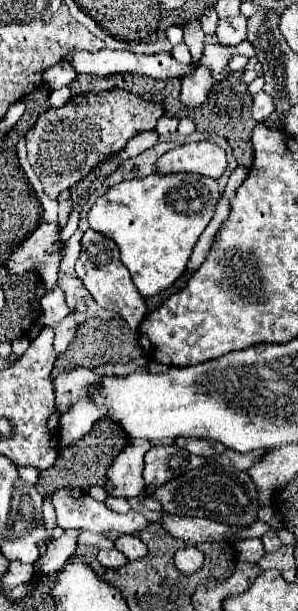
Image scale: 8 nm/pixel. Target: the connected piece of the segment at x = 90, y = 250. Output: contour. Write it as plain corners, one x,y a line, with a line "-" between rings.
88,229
82,237
82,251
80,251
80,259
76,261
76,273
100,307
118,313
130,327
140,325
140,321
146,313
146,303
138,295
136,287
130,279
128,269
122,265
120,255
118,255
118,247
112,239
104,237
102,233

